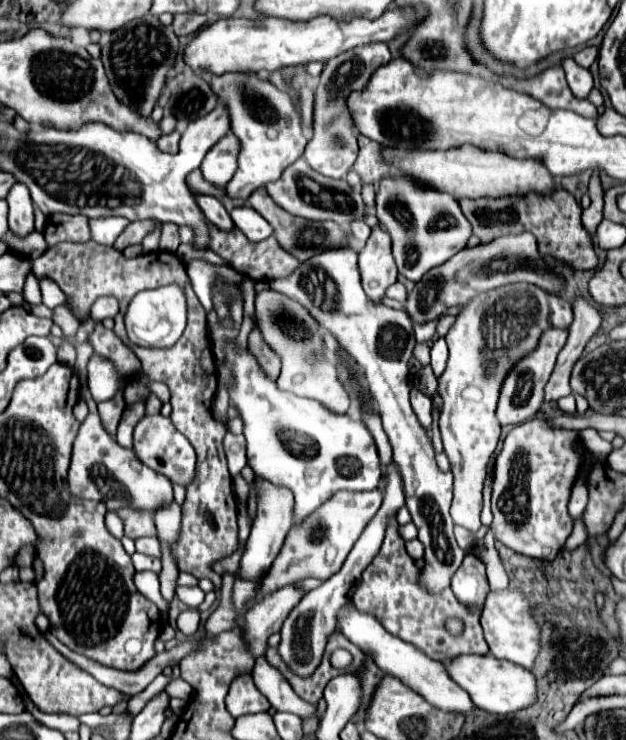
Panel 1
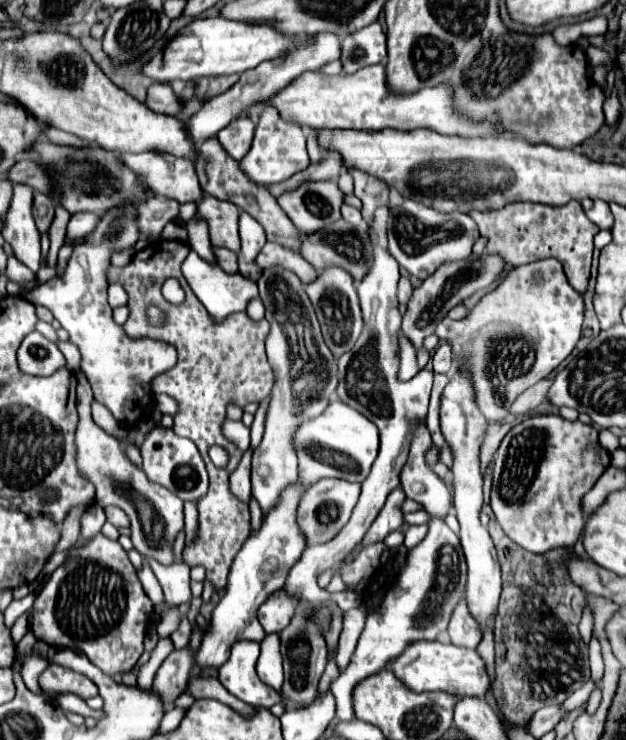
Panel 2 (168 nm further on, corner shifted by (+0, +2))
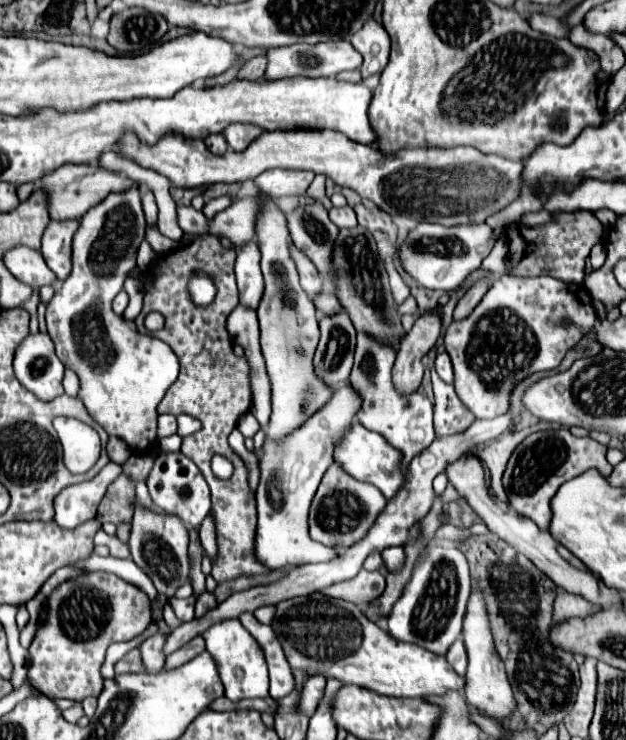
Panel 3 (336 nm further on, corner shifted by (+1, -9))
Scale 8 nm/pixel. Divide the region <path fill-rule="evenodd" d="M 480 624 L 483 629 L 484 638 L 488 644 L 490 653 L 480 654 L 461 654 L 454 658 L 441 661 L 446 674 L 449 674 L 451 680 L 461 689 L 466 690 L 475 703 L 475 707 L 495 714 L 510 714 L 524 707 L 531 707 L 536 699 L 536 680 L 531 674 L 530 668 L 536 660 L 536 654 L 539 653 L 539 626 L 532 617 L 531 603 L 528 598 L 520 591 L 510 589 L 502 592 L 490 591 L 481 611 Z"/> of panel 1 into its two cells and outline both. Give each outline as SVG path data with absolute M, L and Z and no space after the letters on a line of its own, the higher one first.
M510 589L502 592L490 591L481 611L480 624L490 653L500 658L530 669L539 653L539 626L532 617L531 603L520 591Z
M491 653L461 654L441 661L446 674L461 689L466 690L475 707L495 714L510 714L531 707L536 699L536 680L530 669L507 660L495 658Z

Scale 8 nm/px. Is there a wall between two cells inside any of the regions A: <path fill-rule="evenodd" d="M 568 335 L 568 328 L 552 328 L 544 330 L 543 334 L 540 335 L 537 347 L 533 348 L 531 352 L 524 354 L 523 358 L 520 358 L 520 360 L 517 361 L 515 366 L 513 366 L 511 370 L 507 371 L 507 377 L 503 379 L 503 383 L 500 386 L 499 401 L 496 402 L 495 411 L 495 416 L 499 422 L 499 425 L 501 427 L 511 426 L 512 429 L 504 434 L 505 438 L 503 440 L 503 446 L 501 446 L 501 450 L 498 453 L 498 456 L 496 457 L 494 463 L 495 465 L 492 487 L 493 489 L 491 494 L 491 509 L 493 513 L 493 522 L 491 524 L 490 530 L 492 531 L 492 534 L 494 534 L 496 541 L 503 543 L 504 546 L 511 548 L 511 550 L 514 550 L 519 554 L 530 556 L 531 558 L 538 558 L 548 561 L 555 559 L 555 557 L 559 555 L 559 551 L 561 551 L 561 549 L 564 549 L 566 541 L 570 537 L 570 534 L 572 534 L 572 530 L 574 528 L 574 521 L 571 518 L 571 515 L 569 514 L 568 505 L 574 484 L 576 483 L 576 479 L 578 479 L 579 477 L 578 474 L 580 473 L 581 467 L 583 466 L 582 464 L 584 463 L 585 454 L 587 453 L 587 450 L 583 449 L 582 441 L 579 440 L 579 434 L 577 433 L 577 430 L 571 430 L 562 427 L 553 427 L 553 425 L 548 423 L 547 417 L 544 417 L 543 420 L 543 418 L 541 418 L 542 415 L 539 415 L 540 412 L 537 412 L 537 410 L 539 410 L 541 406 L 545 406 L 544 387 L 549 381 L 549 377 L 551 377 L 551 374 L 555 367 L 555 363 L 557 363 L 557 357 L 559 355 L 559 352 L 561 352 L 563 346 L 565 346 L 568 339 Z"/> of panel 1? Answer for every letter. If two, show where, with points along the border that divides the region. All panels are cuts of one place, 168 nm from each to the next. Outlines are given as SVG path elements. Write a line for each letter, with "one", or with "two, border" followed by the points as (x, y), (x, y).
A: two, border (539, 415), (525, 421), (511, 426)

